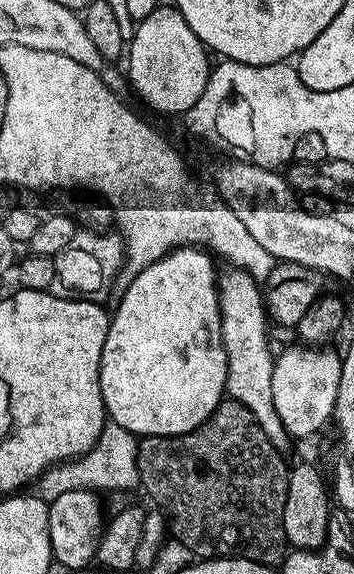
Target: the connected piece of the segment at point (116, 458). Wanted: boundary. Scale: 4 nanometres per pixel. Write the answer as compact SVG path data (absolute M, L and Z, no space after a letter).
M118 433L118 438L102 435L88 452L82 454L85 462L76 457L47 468L36 481L38 494L45 502L56 500L69 491L80 489L129 490L139 485L138 441L130 433Z

